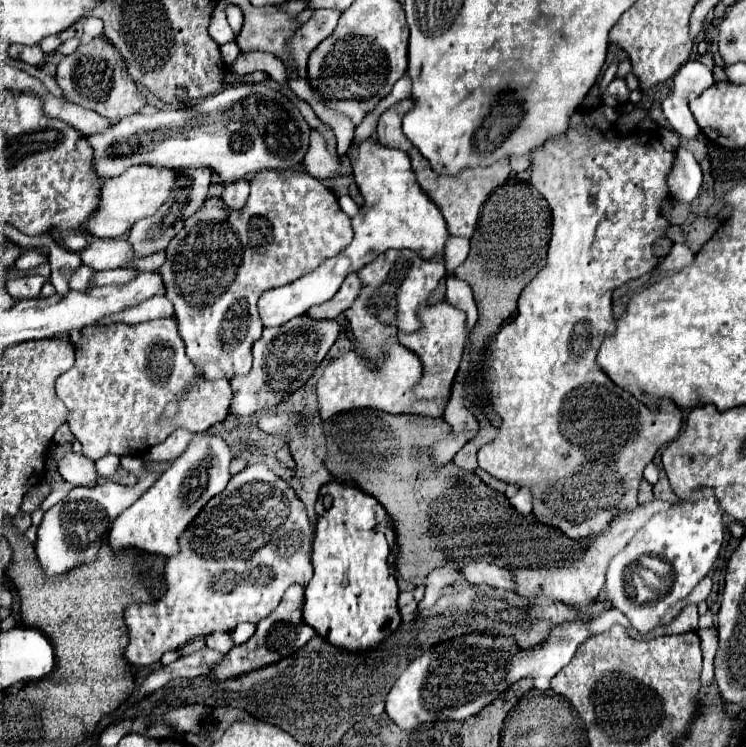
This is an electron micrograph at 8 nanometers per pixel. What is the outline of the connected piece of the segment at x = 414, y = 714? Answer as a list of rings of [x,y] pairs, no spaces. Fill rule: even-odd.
[[[609,609],[587,621],[559,623],[551,627],[547,641],[531,649],[521,649],[509,635],[503,637],[489,633],[461,635],[457,639],[437,643],[407,665],[387,695],[385,711],[401,729],[415,729],[417,725],[429,721],[465,721],[487,707],[487,703],[493,703],[501,691],[525,677],[531,677],[537,689],[547,691],[551,685],[549,679],[569,665],[577,647],[587,637],[603,633],[615,623],[629,627],[629,621],[617,609]]]

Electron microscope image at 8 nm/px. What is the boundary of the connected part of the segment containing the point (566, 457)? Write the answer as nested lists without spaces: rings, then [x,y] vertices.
[[[595,109],[595,111],[585,113],[585,115],[575,113],[571,117],[569,131],[565,131],[563,135],[551,137],[549,143],[543,145],[543,149],[533,153],[531,161],[533,161],[533,165],[531,165],[533,175],[531,175],[529,183],[547,199],[547,203],[551,207],[553,233],[551,233],[551,243],[549,243],[549,251],[547,251],[547,263],[535,275],[535,279],[523,289],[523,293],[519,297],[517,317],[489,341],[491,353],[487,359],[487,367],[489,367],[489,375],[491,375],[489,377],[491,379],[491,401],[493,401],[495,411],[501,415],[501,429],[489,445],[483,445],[479,449],[479,467],[489,471],[493,477],[497,477],[501,481],[511,481],[517,487],[531,489],[533,515],[541,523],[561,529],[571,539],[583,539],[583,537],[593,537],[593,535],[601,533],[609,525],[609,521],[615,515],[619,515],[621,511],[637,507],[637,487],[643,479],[643,469],[653,461],[657,449],[663,443],[669,443],[669,439],[677,437],[677,433],[681,429],[681,421],[683,421],[681,409],[677,409],[673,403],[665,401],[661,405],[661,409],[657,409],[657,411],[649,409],[647,405],[637,401],[631,393],[623,391],[611,379],[607,379],[607,375],[595,363],[601,341],[605,339],[607,333],[615,331],[615,321],[613,321],[613,313],[611,313],[611,293],[615,291],[615,287],[619,287],[631,279],[637,279],[637,277],[645,275],[647,271],[653,271],[653,267],[657,265],[657,257],[653,255],[651,245],[657,237],[663,235],[663,229],[669,225],[667,219],[659,213],[659,209],[661,209],[663,199],[667,199],[667,183],[665,181],[667,181],[667,175],[671,171],[671,165],[673,165],[673,153],[663,149],[657,135],[635,133],[627,139],[617,139],[613,135],[613,131],[609,129],[609,121],[605,121],[605,117]]]

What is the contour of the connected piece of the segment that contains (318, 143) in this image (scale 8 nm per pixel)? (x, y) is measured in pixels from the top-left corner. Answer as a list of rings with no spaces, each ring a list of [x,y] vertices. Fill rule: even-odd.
[[[311,131],[311,145],[305,155],[305,171],[317,179],[339,175],[339,157],[327,151],[325,137],[317,131]]]

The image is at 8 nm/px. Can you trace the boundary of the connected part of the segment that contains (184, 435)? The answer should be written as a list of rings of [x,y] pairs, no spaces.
[[[177,429],[163,443],[151,447],[147,453],[147,459],[149,461],[173,461],[181,455],[181,451],[187,447],[189,441],[191,441],[191,431]]]

